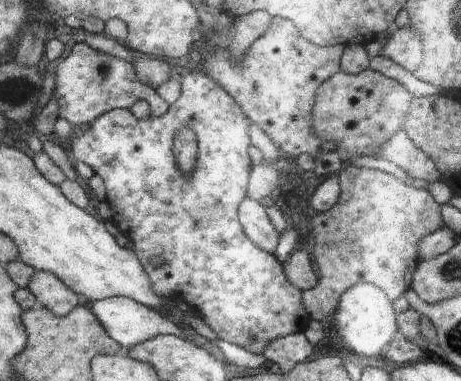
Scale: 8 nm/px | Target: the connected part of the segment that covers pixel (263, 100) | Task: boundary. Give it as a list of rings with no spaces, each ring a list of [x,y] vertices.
[[[275,17],[266,34],[248,50],[240,65],[231,59],[225,48],[210,51],[201,64],[203,72],[214,78],[243,107],[250,122],[257,125],[275,147],[287,153],[286,164],[301,154],[321,161],[327,148],[314,124],[314,105],[321,86],[341,71],[344,49],[341,45],[315,46],[293,22]]]

